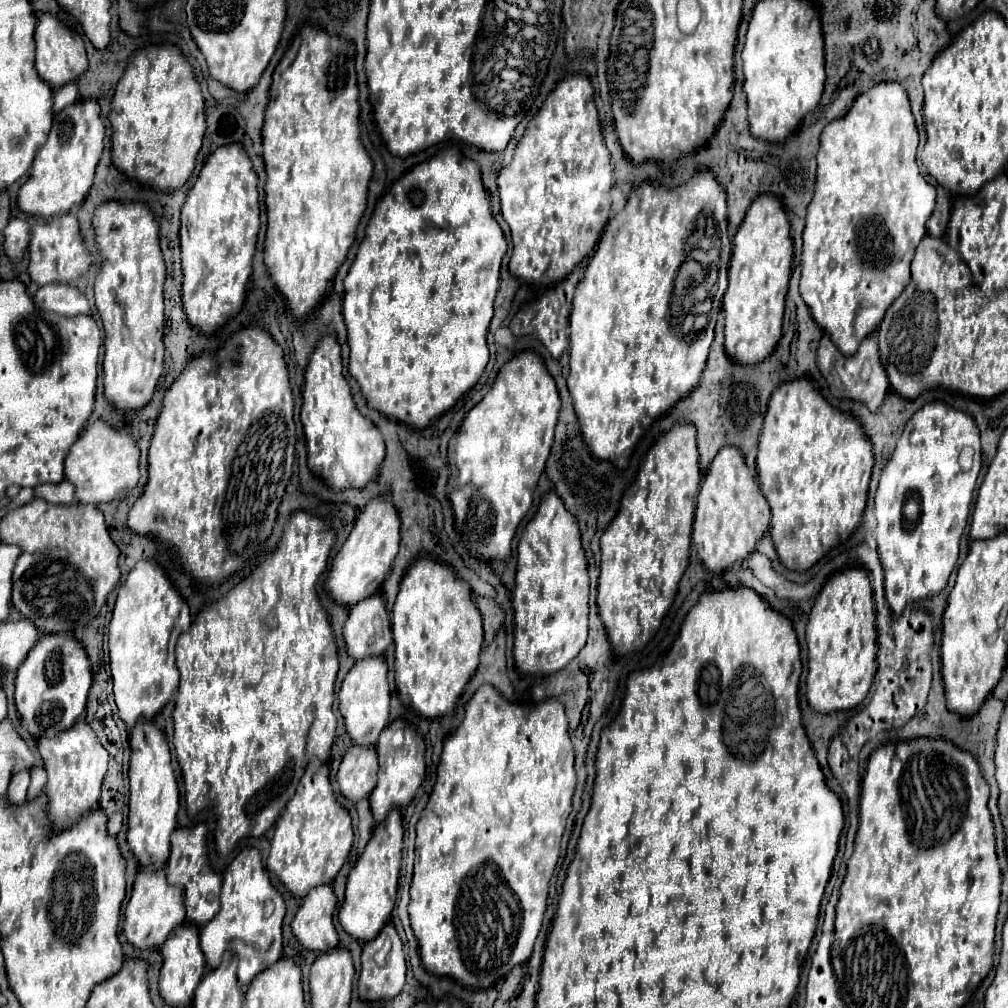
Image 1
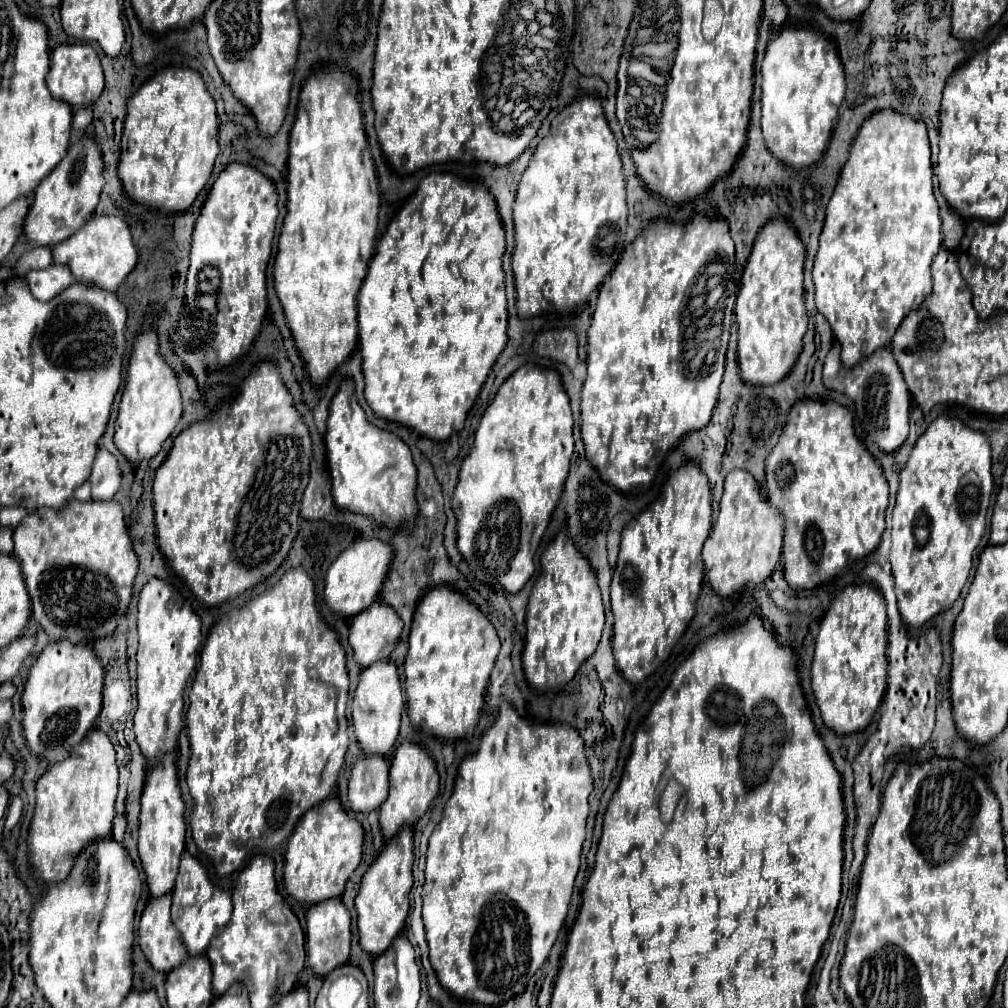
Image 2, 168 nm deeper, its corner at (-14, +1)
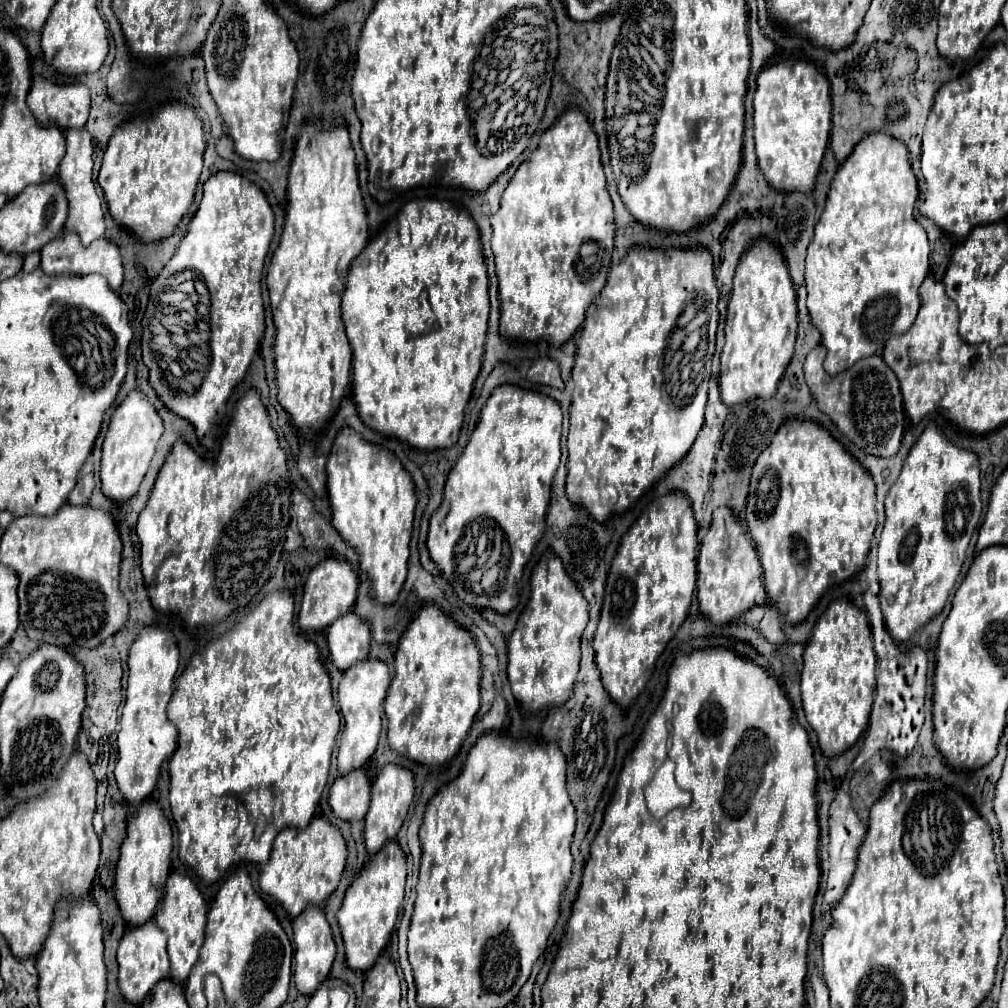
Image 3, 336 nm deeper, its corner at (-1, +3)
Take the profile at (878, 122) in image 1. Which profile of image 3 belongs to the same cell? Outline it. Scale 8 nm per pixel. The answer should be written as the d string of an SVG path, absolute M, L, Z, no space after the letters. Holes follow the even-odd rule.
M885 133L865 135L865 139L861 139L861 143L855 147L853 155L849 155L849 159L841 165L841 169L833 177L833 183L831 183L831 189L829 189L829 195L827 195L827 203L825 203L825 211L823 211L819 223L815 225L815 237L813 237L813 241L811 241L809 249L807 249L807 269L805 269L805 281L807 281L807 291L809 291L807 307L809 307L809 313L811 313L811 319L813 319L815 327L821 331L821 343L827 349L825 371L829 375L839 375L841 371L853 367L853 363L857 363L859 359L879 353L885 347L889 337L907 331L911 327L911 323L915 321L915 317L917 317L917 311L919 311L919 287L925 281L925 277L929 275L929 241L927 241L925 229L915 219L917 195L919 195L917 179L915 179L915 175L911 171L907 147L901 141L897 141L897 139L893 139L893 137L885 135Z

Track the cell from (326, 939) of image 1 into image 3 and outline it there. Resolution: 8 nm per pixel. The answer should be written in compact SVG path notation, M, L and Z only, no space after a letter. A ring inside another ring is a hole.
M309 907L305 915L299 915L297 919L293 919L293 939L295 939L295 955L293 955L295 987L301 995L311 995L327 979L335 959L333 933L321 907Z

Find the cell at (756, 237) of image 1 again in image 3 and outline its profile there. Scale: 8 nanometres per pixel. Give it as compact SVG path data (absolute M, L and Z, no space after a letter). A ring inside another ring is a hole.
M757 239L737 265L725 321L725 347L721 353L719 389L725 405L771 397L793 357L797 339L795 289L785 259L773 243Z

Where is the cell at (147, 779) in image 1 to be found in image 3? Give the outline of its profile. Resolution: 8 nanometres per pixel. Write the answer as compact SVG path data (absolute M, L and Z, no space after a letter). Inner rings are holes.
M149 801L145 803L145 807L141 807L141 811L137 811L137 815L131 815L127 821L127 837L121 845L113 883L117 905L129 927L141 927L155 915L169 871L171 871L171 827L159 805L155 801Z

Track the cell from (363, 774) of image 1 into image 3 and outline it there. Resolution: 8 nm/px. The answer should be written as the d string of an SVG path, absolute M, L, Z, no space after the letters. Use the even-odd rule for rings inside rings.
M355 769L345 777L337 777L329 789L329 807L343 821L361 821L369 807L369 777L363 769Z

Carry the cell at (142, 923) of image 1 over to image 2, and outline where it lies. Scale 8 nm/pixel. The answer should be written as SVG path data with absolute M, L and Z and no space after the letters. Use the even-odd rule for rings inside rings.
M166 893L164 897L152 897L142 913L138 927L140 949L144 951L150 965L164 973L188 957L182 935L172 923L170 905L172 893Z

